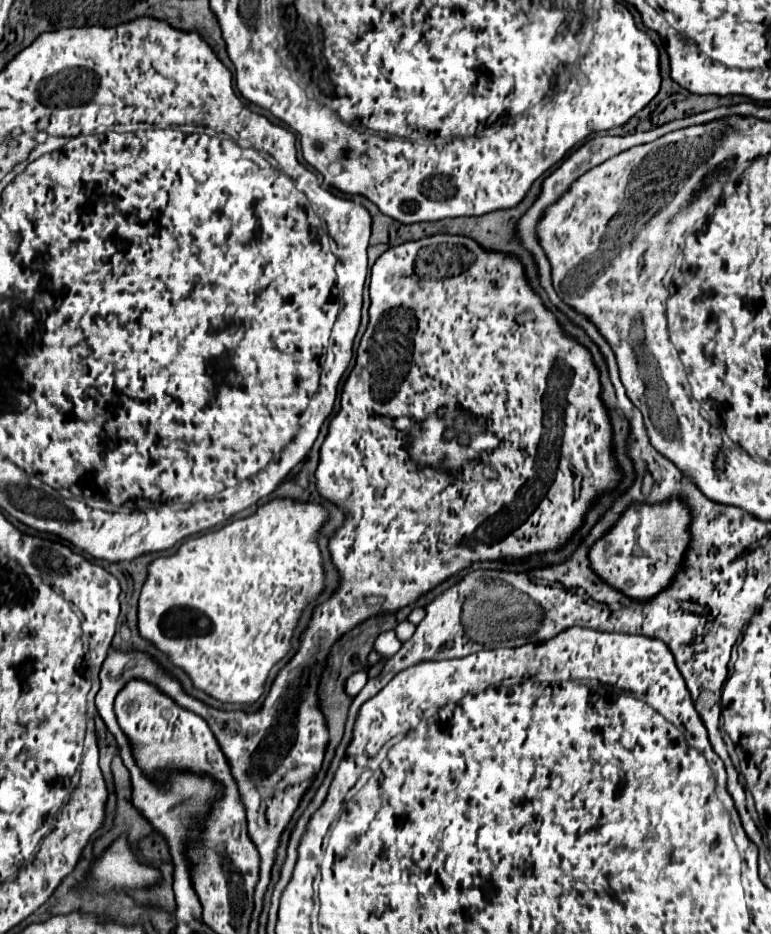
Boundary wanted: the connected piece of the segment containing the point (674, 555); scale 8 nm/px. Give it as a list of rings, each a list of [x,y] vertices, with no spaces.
[[[668,499],[668,503],[660,503],[660,507],[648,507],[648,503],[636,503],[630,505],[618,521],[612,525],[610,531],[606,531],[590,549],[588,559],[592,573],[596,573],[604,583],[608,583],[612,589],[620,591],[632,601],[646,603],[648,599],[656,597],[660,591],[668,589],[674,581],[674,577],[680,573],[684,563],[684,551],[688,549],[688,519],[692,519],[692,511],[680,503],[680,499]]]

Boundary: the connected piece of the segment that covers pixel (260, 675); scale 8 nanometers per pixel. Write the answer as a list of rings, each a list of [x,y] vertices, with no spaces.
[[[278,497],[278,499],[272,499],[270,503],[258,507],[256,513],[252,513],[244,519],[234,519],[216,531],[210,531],[200,537],[190,537],[188,541],[184,541],[180,545],[180,549],[174,555],[154,559],[148,565],[148,577],[142,587],[140,605],[138,605],[138,633],[140,633],[140,637],[148,639],[158,651],[166,653],[170,663],[174,667],[182,669],[190,677],[192,685],[196,689],[208,693],[210,697],[214,697],[222,703],[240,703],[240,705],[256,703],[260,699],[260,695],[264,693],[264,685],[266,685],[270,669],[280,659],[284,659],[288,655],[290,641],[292,641],[294,629],[298,625],[298,619],[300,619],[304,607],[312,599],[318,599],[324,591],[324,559],[318,549],[318,533],[326,521],[328,521],[328,511],[322,505],[310,503],[310,501],[302,503],[302,501],[294,501],[290,497]]]

